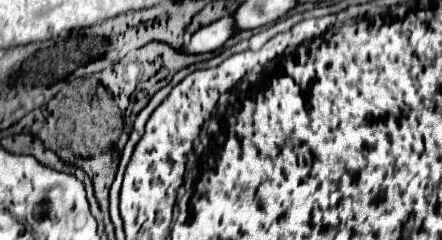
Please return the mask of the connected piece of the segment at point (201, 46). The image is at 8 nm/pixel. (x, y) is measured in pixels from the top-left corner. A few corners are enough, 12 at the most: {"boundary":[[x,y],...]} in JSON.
{"boundary":[[232,16],[200,28],[188,46],[190,54],[222,48],[240,30]]}

